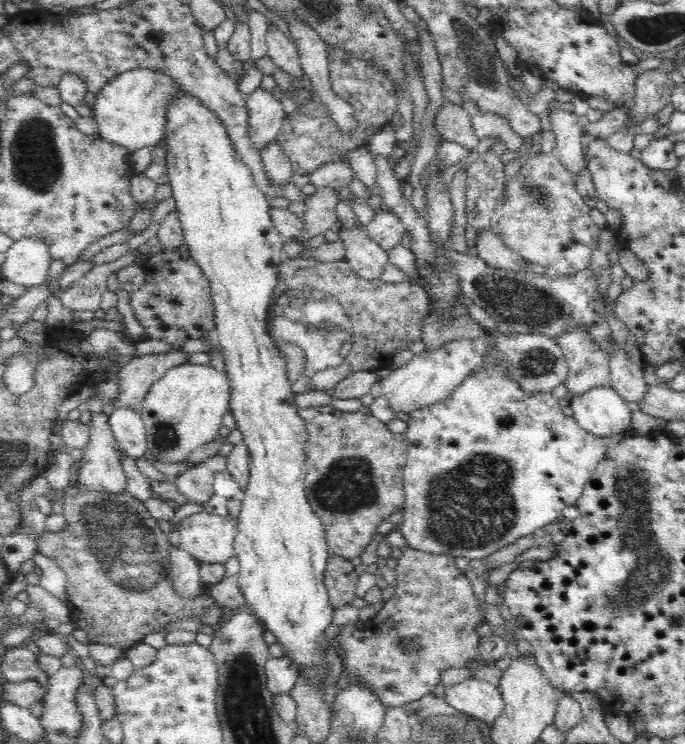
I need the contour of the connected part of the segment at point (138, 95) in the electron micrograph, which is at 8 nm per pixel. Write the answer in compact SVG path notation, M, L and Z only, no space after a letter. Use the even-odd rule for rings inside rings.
M148 68L123 72L115 76L95 94L95 100L91 106L91 117L97 126L96 134L101 137L101 140L127 148L131 153L138 152L140 148L158 145L164 136L163 126L166 122L167 98L171 97L178 89L180 86L175 84L170 76L166 76L163 72L154 72Z

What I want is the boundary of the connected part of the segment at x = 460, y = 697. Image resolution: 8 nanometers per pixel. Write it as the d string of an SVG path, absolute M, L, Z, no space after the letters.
M470 677L446 688L445 699L450 706L461 713L483 720L493 725L504 712L504 697L500 687L496 687L485 679Z

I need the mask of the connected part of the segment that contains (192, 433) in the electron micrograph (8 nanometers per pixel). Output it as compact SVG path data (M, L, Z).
M198 360L169 369L164 377L154 382L146 400L142 404L141 418L146 430L146 453L148 462L164 462L164 464L180 464L188 460L194 452L213 442L220 435L224 425L223 417L231 406L231 383L228 374L215 370L213 366L201 366Z

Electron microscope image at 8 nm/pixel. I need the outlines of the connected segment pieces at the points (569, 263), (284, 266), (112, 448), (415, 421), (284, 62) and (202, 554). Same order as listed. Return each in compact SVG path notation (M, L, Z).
M540 153L526 160L521 171L507 184L505 204L497 201L490 229L500 235L508 248L527 262L540 264L548 273L559 276L576 275L580 270L590 267L593 252L599 243L600 232L599 226L591 217L590 209L576 188L576 181L552 153Z
M287 258L280 263L278 269L278 278L275 289L273 290L273 297L268 304L266 310L266 321L268 324L268 335L273 335L277 339L275 346L279 349L280 359L286 362L286 375L292 388L294 395L306 394L309 392L323 392L326 395L332 396L335 392L336 386L340 381L353 373L360 371L372 371L382 369L391 364L394 356L402 350L410 350L412 342L422 341L422 328L424 328L424 320L431 314L431 302L428 293L424 289L424 279L422 275L414 276L406 274L402 282L388 283L384 282L380 277L375 279L364 279L352 269L347 260L338 260L334 262L320 262L318 260L306 260L305 258Z
M98 414L90 426L90 445L84 450L85 456L80 460L75 478L86 489L108 493L126 490L127 478L121 467L121 446L110 429L109 418Z
M488 347L485 352L484 365L472 372L455 392L446 400L440 400L436 404L430 404L409 414L405 436L409 441L407 452L407 463L403 468L403 483L405 490L405 501L403 506L402 523L399 525L400 532L406 539L406 548L426 552L434 555L453 556L456 558L469 558L470 560L486 559L493 552L507 547L520 537L532 535L537 528L544 528L550 522L559 521L566 506L575 506L576 502L583 496L585 484L590 480L597 464L604 458L608 448L620 440L620 436L610 437L594 436L584 431L573 417L568 417L562 411L559 398L552 394L528 393L518 380L514 379L513 372L509 368L506 355L496 349Z
M268 21L266 32L267 54L276 66L286 70L290 76L297 75L301 79L303 70L296 45L276 24Z
M202 512L186 518L179 529L181 549L197 561L224 564L234 554L238 519Z

